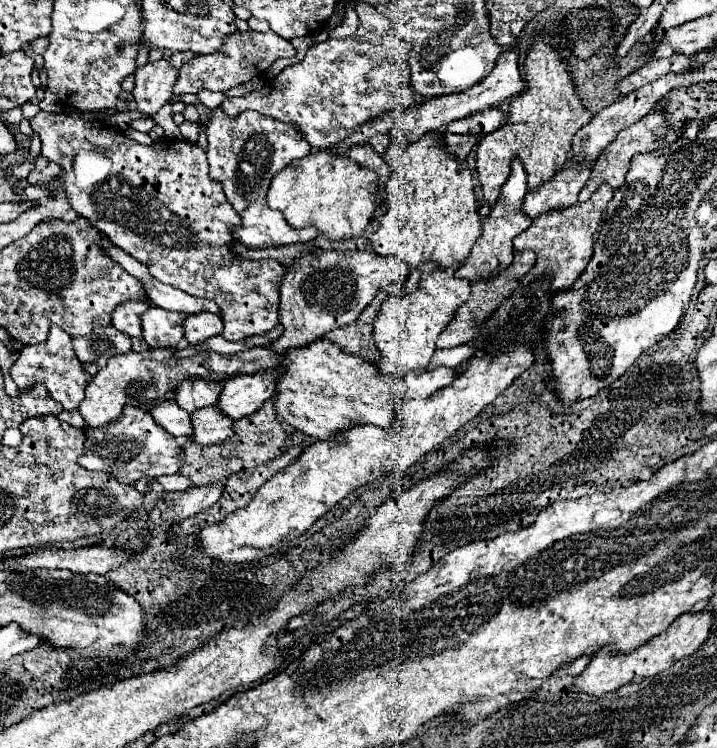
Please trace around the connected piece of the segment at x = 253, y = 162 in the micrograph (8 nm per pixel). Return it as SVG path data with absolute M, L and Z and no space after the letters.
M219 109L213 111L213 121L207 125L207 159L209 159L209 177L217 181L229 203L241 217L241 227L233 229L233 237L249 249L265 249L279 245L297 245L307 243L319 235L315 227L295 229L291 227L279 211L271 209L267 201L267 189L277 171L281 171L289 161L301 159L311 153L309 145L301 141L301 133L293 125L281 125L261 113L241 113L241 117L225 117Z

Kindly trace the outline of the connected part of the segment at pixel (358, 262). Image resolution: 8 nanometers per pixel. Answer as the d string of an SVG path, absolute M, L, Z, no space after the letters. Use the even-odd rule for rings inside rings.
M313 249L311 253L301 255L285 269L279 283L279 322L285 331L269 347L277 353L285 353L291 347L301 347L323 337L335 327L351 325L383 287L393 283L403 285L407 277L409 265L403 259L393 255L381 257L375 251Z

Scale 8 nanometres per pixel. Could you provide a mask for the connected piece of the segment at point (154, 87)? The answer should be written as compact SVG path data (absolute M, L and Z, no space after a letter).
M167 57L159 61L149 61L143 67L135 71L135 101L137 109L143 113L155 113L159 107L163 107L171 95L173 85L179 77L179 69L175 69Z

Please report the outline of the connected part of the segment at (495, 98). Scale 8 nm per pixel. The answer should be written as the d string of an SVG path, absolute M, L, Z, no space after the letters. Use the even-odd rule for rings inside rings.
M509 49L505 51L499 59L497 65L493 67L493 71L489 73L489 77L485 77L485 81L473 85L473 89L467 89L463 93L455 93L455 95L443 95L443 97L429 97L425 99L421 105L413 105L409 107L405 113L403 111L393 111L393 113L385 113L385 117L371 121L369 125L361 125L361 129L357 129L357 133L353 133L353 137L349 137L349 141L343 141L341 145L337 145L337 149L333 149L335 153L345 155L349 147L359 145L359 143L369 143L369 137L373 137L375 133L391 133L393 127L399 127L401 131L407 133L407 137L421 137L427 131L435 131L441 129L445 125L449 125L451 121L457 121L461 117L469 117L475 111L483 111L489 107L495 107L497 103L515 97L523 91L523 79L519 75L519 63L517 63L517 49Z

